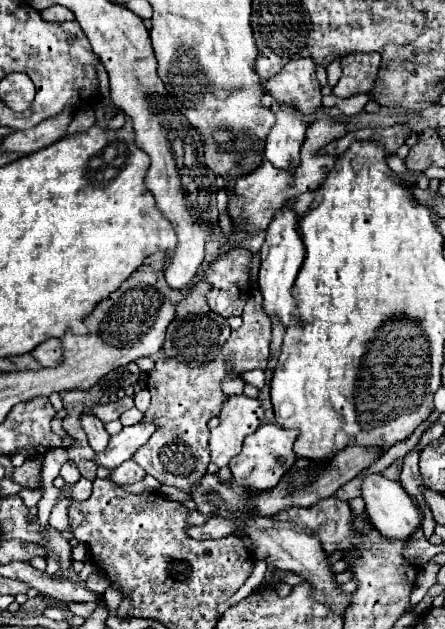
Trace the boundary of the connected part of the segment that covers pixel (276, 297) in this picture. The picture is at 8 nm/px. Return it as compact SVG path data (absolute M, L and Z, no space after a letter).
M290 204L280 208L266 230L266 240L260 250L262 262L260 262L258 286L262 292L262 308L270 320L276 318L284 328L290 328L292 320L294 320L296 300L292 296L292 286L294 286L294 280L296 280L298 270L304 260L304 244L302 244L300 236L296 236L296 220L298 220L298 216L290 210Z

